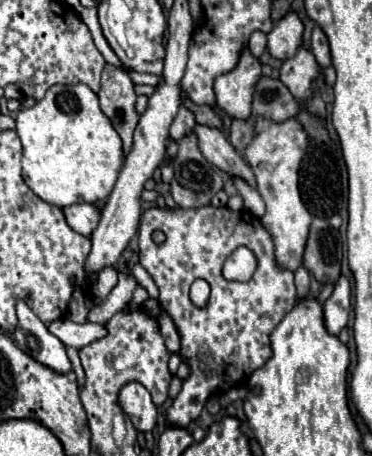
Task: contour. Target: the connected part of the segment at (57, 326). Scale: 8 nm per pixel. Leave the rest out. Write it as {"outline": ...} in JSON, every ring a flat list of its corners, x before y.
{"outline":[[69,318,57,320,49,326,49,332,53,332,65,346,73,346,77,350,81,350,83,346,101,340,103,336,107,336,107,326,103,324,75,324]]}

